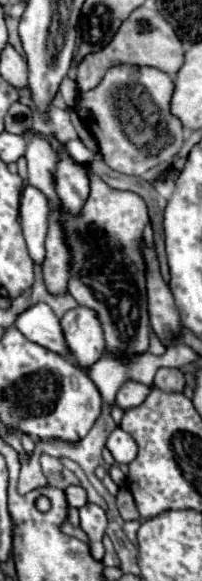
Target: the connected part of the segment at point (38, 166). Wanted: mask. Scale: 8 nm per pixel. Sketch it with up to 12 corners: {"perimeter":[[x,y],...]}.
{"perimeter":[[33,135],[27,143],[29,185],[59,207],[57,151]]}

